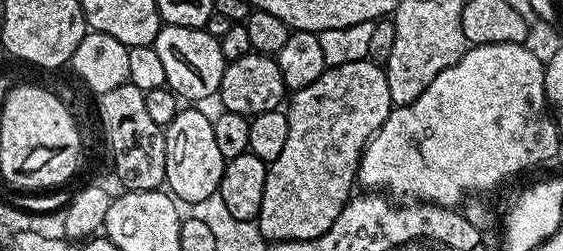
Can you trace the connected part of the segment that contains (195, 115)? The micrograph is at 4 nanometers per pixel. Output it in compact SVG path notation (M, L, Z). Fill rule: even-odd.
M185 106L178 111L176 118L163 131L167 142L167 170L164 187L182 205L204 205L212 195L220 193L221 179L225 169L225 159L215 142L212 119L200 112L200 107ZM185 203L185 204L184 204Z

